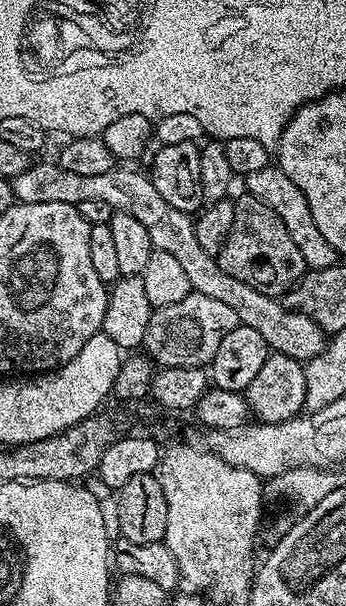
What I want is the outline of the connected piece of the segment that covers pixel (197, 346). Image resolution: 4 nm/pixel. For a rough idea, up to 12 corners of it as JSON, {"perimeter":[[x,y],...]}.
{"perimeter":[[214,297],[152,310],[142,350],[160,368],[202,367],[237,313]]}

